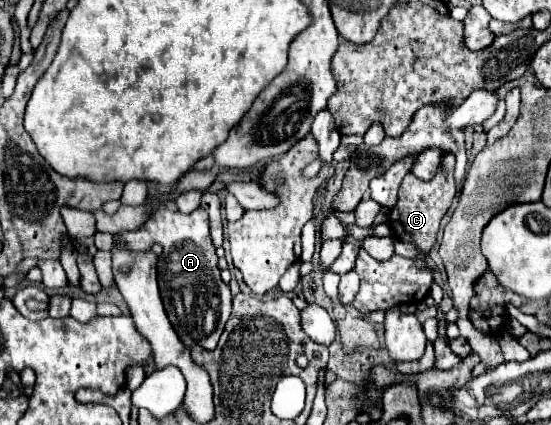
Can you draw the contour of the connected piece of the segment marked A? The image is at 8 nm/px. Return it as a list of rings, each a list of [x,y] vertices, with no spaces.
[[[172,201],[160,205],[140,229],[114,235],[114,241],[122,241],[126,249],[134,251],[148,249],[152,243],[162,245],[162,253],[158,255],[158,285],[168,319],[186,347],[198,343],[204,349],[212,351],[218,345],[224,323],[230,317],[232,295],[228,285],[220,279],[220,269],[216,267],[218,257],[216,247],[210,239],[208,213],[198,207],[196,211],[184,215]]]

